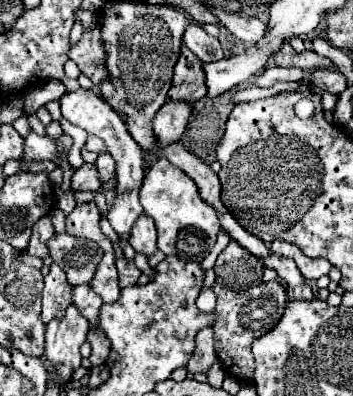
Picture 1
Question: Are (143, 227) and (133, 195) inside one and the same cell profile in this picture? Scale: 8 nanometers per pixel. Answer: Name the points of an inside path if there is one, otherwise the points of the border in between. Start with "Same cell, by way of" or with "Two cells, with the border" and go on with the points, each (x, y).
Two cells, with the border (128, 239), (130, 237), (131, 229), (133, 228), (133, 223), (135, 223), (137, 217), (144, 212)

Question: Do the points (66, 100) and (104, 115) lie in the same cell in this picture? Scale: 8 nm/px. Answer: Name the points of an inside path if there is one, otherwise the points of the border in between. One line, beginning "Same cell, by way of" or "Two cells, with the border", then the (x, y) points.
Same cell, by way of (84, 104)

